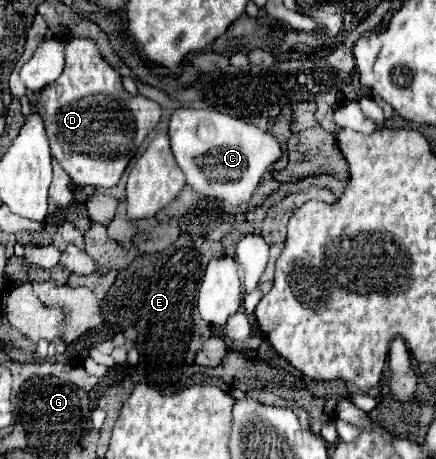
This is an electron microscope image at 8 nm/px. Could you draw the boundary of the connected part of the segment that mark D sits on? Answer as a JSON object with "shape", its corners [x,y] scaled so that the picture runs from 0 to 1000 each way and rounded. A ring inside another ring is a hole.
{"shape":[[[165,83],[151,92],[151,148],[142,166],[115,187],[83,200],[73,214],[83,244],[101,261],[119,340],[138,353],[138,362],[179,405],[266,405],[303,340],[321,322],[326,305],[367,261],[367,231],[330,209],[298,209],[280,187],[275,161],[229,122],[220,96],[193,83]]]}

